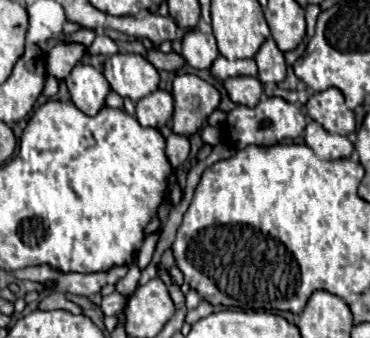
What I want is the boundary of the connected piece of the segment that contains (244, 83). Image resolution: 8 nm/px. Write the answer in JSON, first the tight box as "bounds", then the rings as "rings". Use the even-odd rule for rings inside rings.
{"bounds":[224,77,262,107],"rings":[[[232,77],[224,81],[224,89],[232,103],[254,107],[262,97],[262,83],[256,77]]]}

